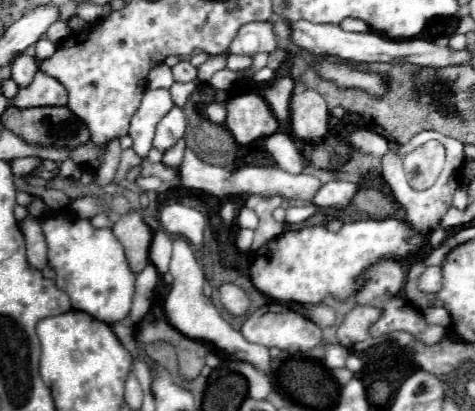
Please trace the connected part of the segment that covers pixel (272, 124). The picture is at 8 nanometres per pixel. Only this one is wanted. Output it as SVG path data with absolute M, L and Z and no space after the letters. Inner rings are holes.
M258 93L232 97L226 103L226 109L226 127L242 145L248 145L256 139L264 139L278 129L270 107Z

